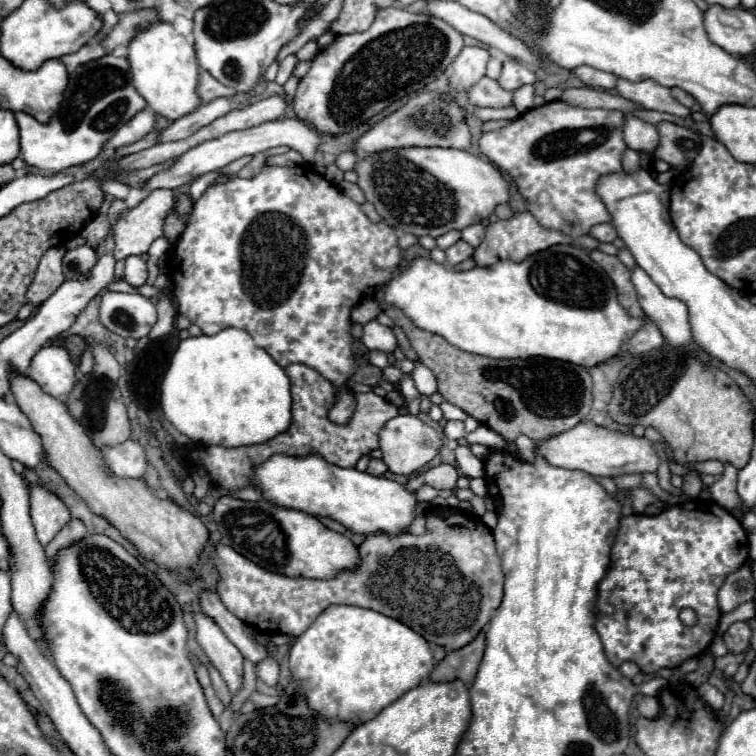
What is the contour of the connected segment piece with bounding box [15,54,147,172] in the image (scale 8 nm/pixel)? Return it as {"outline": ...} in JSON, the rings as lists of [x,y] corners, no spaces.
{"outline":[[[107,54],[99,60],[83,64],[71,76],[65,90],[63,116],[59,108],[47,124],[41,124],[25,112],[15,114],[21,132],[21,158],[29,166],[43,172],[63,172],[69,166],[83,164],[95,158],[101,152],[103,142],[109,140],[145,106],[145,98],[137,92],[137,88],[133,88],[133,76],[127,58]]]}

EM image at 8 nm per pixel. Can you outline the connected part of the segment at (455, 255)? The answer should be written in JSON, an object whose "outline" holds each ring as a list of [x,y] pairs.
{"outline":[[[459,240],[459,242],[453,244],[445,254],[447,254],[447,264],[449,264],[449,266],[455,266],[455,264],[467,260],[469,256],[473,256],[473,248],[471,248],[467,242]]]}

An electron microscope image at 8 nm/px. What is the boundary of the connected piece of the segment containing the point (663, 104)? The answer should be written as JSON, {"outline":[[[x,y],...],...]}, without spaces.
{"outline":[[[619,78],[617,92],[623,98],[627,98],[647,110],[657,110],[657,112],[673,112],[675,110],[675,100],[673,100],[669,88],[665,88],[653,80],[629,82],[629,80]]]}

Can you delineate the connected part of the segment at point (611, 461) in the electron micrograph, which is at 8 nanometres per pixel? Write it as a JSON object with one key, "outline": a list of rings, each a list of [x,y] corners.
{"outline":[[[581,422],[577,424],[577,428],[563,432],[561,436],[551,436],[549,440],[537,442],[535,454],[545,458],[551,466],[557,466],[557,468],[583,470],[593,476],[609,476],[609,478],[619,474],[657,472],[657,466],[659,466],[659,458],[653,450],[653,444],[647,438],[635,438],[631,434],[607,430],[591,422]]]}

